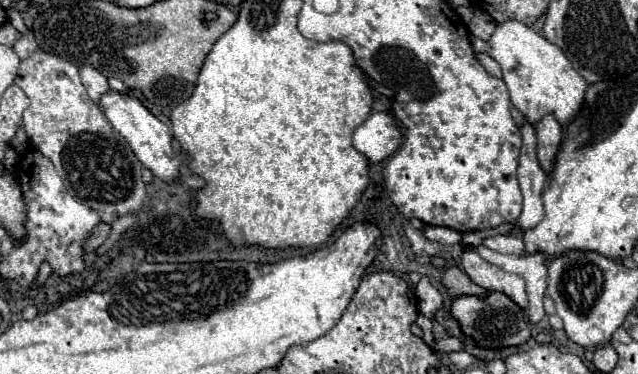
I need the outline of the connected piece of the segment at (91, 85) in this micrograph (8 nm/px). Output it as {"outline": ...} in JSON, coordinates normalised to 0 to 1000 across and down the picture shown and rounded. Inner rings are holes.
{"outline":[[[130,174],[130,179],[124,184],[124,195],[127,195],[127,217],[130,217],[130,227],[133,227],[139,259],[143,259],[149,275],[155,275],[155,259],[158,259],[161,249],[171,249],[171,243],[174,243],[174,238],[171,238],[171,222],[168,222],[168,206],[161,206],[161,201],[158,201],[152,184],[146,184],[143,174]]]}

